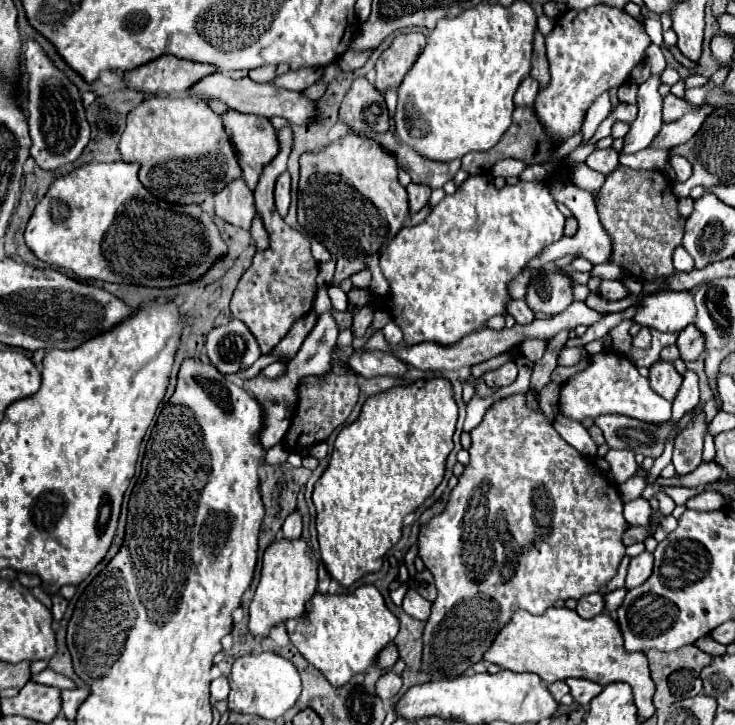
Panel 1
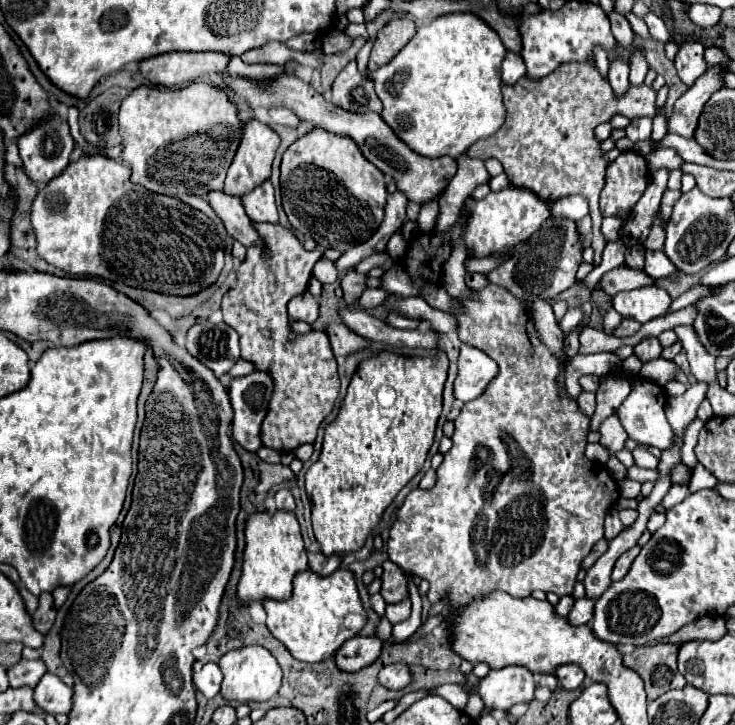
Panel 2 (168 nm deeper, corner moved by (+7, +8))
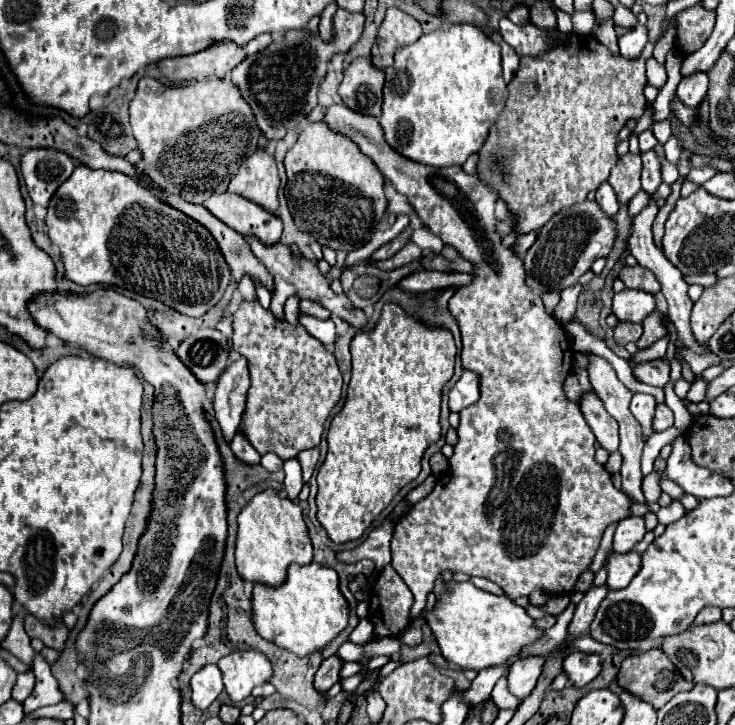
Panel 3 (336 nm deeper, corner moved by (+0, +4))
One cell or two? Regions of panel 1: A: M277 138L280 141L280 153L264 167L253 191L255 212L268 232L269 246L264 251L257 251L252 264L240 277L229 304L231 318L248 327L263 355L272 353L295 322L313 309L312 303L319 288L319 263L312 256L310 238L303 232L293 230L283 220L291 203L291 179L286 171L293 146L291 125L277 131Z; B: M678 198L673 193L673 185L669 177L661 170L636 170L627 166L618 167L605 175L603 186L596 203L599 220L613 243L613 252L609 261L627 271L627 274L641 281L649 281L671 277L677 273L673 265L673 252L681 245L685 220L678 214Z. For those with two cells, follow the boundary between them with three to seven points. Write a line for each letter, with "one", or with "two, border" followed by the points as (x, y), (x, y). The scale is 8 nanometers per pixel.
A: two, border (285, 171), (277, 177), (273, 186), (274, 209), (282, 219)
B: one

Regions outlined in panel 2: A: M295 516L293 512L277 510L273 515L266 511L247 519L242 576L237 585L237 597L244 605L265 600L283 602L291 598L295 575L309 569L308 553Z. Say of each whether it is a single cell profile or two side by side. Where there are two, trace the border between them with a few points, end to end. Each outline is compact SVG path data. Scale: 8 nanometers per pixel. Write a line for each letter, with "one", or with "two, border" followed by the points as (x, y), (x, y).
A: one

